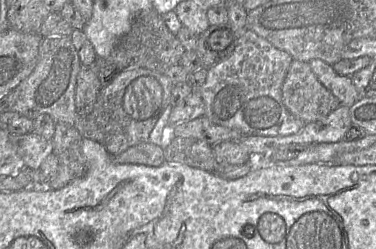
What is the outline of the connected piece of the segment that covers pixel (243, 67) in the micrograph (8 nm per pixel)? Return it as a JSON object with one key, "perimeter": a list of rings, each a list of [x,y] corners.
{"perimeter":[[[245,29],[232,55],[208,69],[205,83],[198,89],[207,117],[213,123],[237,131],[240,136],[287,136],[299,132],[304,125],[294,117],[282,101],[282,85],[293,61],[292,57],[275,48],[266,39],[250,29]]]}

